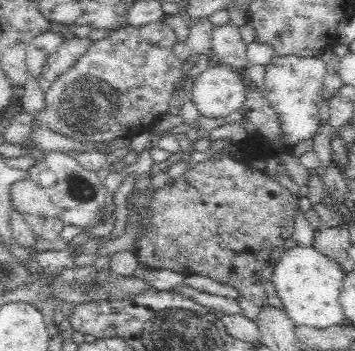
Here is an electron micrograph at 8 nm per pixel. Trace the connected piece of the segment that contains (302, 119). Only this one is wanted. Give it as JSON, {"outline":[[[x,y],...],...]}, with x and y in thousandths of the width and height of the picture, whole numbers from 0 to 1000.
{"outline":[[[839,157],[783,162],[772,160],[746,197],[749,231],[735,248],[741,274],[752,282],[761,305],[777,319],[783,353],[789,353],[789,399],[755,405],[744,390],[715,387],[665,410],[682,456],[727,447],[752,453],[777,444],[783,422],[823,430],[825,419],[876,396],[901,362],[904,342],[890,302],[899,262],[910,254],[910,225],[921,202],[918,182],[896,162],[845,162]]]}

